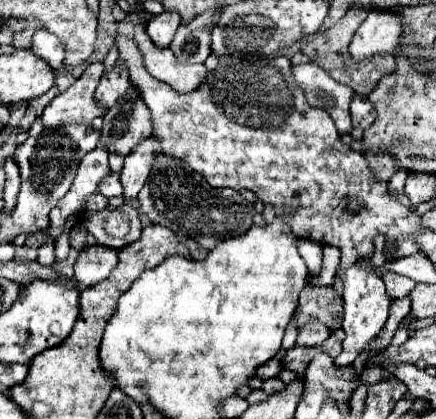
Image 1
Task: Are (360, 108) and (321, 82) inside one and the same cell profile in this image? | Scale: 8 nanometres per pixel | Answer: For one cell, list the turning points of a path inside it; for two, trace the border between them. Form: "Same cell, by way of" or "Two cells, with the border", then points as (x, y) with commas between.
Two cells, with the border (353, 127), (352, 116), (350, 113), (350, 105), (355, 94)

